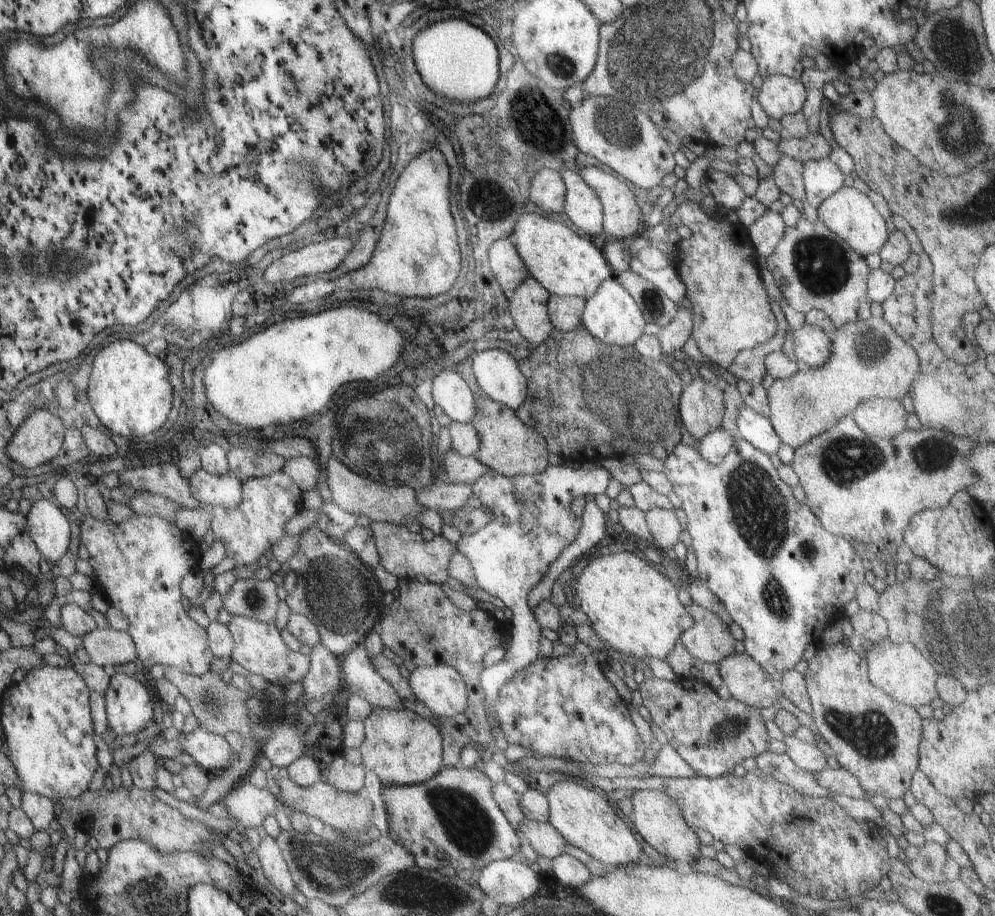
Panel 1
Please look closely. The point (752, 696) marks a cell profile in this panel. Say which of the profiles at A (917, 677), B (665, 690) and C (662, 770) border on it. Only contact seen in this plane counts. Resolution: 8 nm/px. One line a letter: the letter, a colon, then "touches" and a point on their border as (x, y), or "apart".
A: apart
B: touches (744, 703)
C: apart

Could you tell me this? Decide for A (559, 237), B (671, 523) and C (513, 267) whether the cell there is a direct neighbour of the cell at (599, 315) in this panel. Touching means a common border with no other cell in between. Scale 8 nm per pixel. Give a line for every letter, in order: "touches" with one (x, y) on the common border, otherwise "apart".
A: touches (598, 285)
B: apart
C: apart

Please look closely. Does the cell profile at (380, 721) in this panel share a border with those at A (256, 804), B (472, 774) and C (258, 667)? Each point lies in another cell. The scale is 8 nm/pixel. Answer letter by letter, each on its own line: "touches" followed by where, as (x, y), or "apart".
A: apart
B: touches (412, 783)
C: apart

